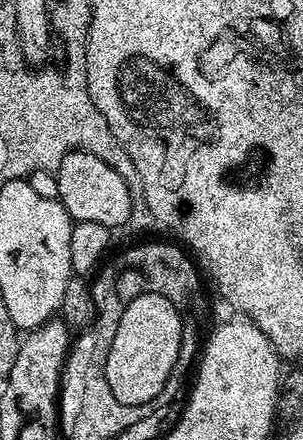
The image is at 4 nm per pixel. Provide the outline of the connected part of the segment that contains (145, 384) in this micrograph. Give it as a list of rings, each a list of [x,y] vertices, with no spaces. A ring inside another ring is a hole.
[[[145,292],[126,304],[107,354],[107,386],[127,406],[149,402],[162,390],[179,358],[182,313],[161,294]]]

